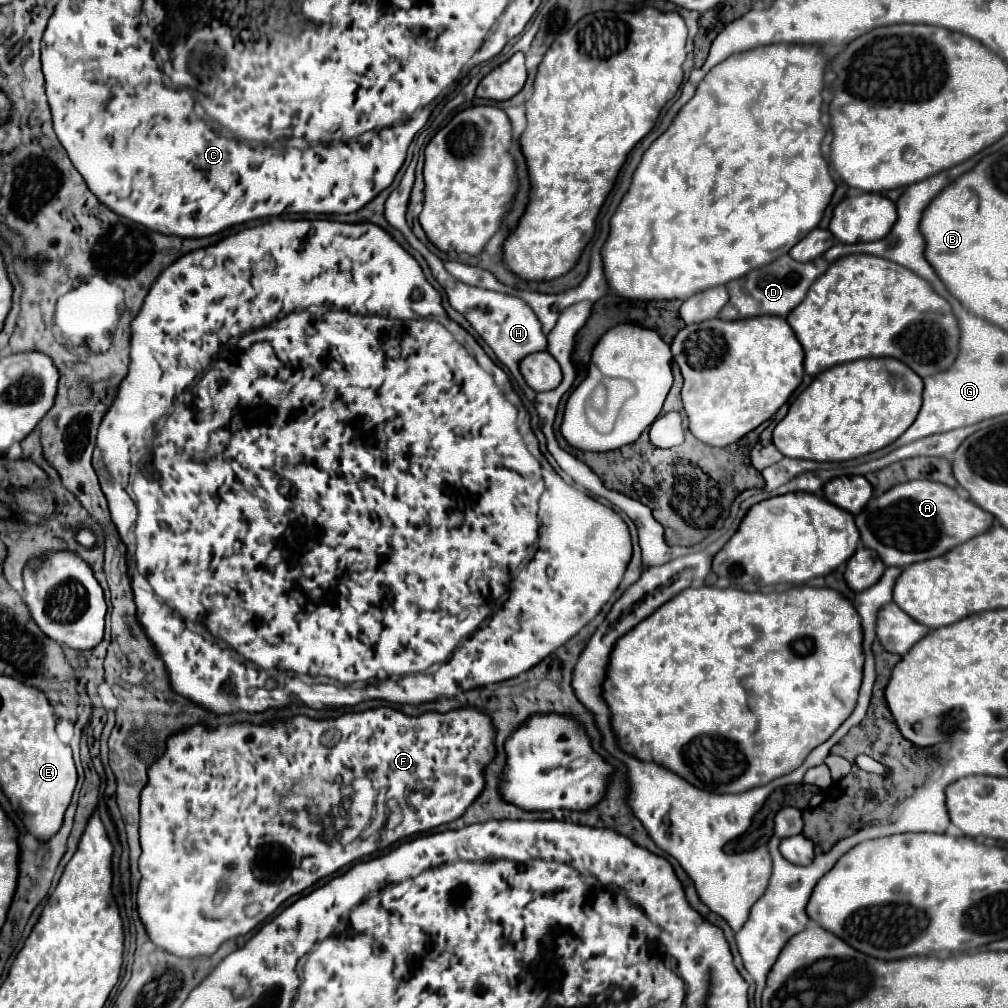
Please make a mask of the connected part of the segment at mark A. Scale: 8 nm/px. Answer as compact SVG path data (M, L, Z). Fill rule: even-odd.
M912 480L894 486L878 498L872 498L856 516L860 540L866 548L880 554L886 566L910 566L928 558L936 558L954 546L986 532L994 524L994 516L972 500L956 494L954 488L934 480Z

